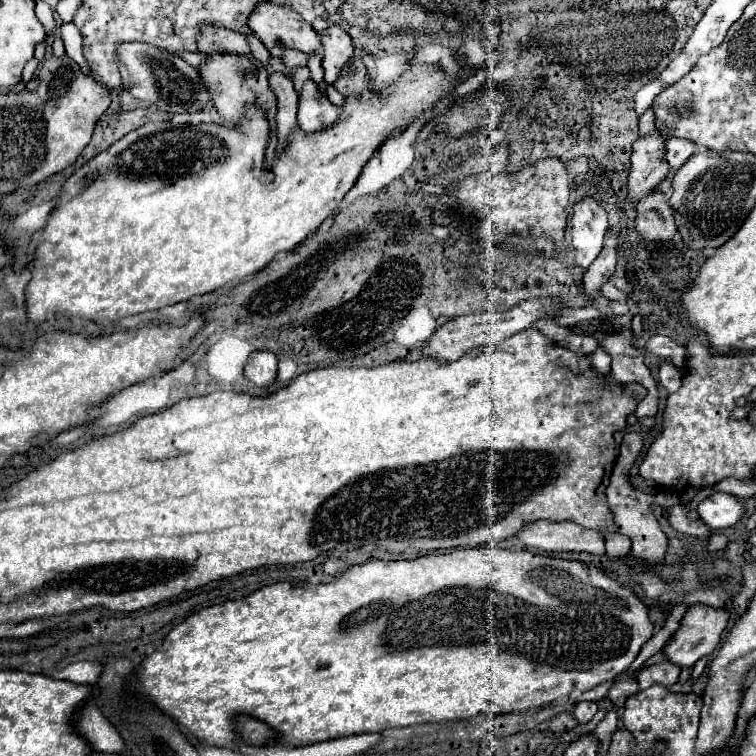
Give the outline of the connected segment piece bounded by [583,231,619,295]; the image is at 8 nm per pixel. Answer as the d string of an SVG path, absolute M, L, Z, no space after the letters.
M609 231L605 237L605 247L603 247L601 255L593 261L593 265L587 269L585 279L583 279L583 287L589 295L597 293L599 287L603 283L607 283L609 277L613 275L615 265L617 265L617 245L619 245L617 235L613 231Z

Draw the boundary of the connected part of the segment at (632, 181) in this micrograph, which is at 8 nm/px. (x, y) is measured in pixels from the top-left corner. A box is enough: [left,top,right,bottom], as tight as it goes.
[629,131,669,203]

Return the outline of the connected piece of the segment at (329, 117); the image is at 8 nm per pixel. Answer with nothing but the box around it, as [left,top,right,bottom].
[297,79,339,133]

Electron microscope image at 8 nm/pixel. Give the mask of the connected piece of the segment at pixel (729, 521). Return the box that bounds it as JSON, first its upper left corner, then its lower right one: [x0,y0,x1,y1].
[697,491,745,529]

